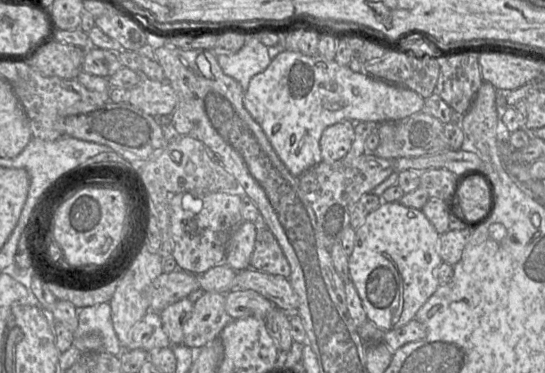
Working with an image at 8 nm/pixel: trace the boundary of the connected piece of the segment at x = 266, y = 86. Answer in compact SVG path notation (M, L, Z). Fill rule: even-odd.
M284 50L271 60L270 64L263 72L252 77L249 82L248 89L244 93L243 104L251 117L261 126L272 148L290 174L296 178L299 178L306 170L322 161L319 141L323 131L327 127L344 120L349 120L352 122L375 122L379 124L383 122L399 122L415 113L422 112L424 110L425 99L411 89L375 78L367 74L365 71L353 72L348 66L339 65L335 62L335 60L327 60L319 54L316 56L307 56L299 52Z

